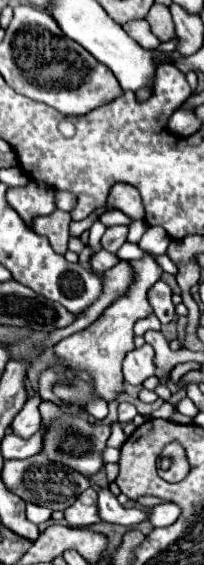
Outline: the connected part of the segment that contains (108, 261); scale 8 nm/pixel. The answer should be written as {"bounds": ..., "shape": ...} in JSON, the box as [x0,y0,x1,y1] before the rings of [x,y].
{"bounds":[91,249,119,271],"shape":[[[101,249],[101,251],[91,259],[91,267],[93,267],[95,271],[107,271],[107,269],[111,269],[111,267],[117,265],[117,263],[119,263],[117,255],[115,255],[115,253],[109,253],[109,251],[105,251],[105,249]]]}

